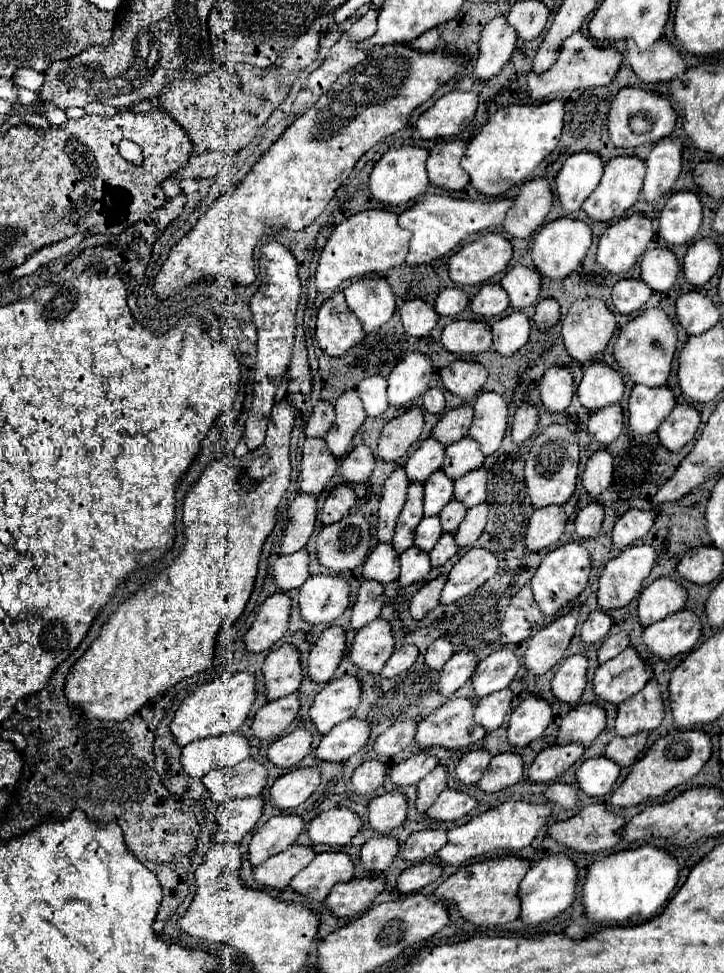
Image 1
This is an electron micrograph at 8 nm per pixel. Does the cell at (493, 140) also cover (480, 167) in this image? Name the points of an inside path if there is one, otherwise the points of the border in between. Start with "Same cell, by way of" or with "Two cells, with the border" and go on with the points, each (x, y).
Same cell, by way of (483, 166)

